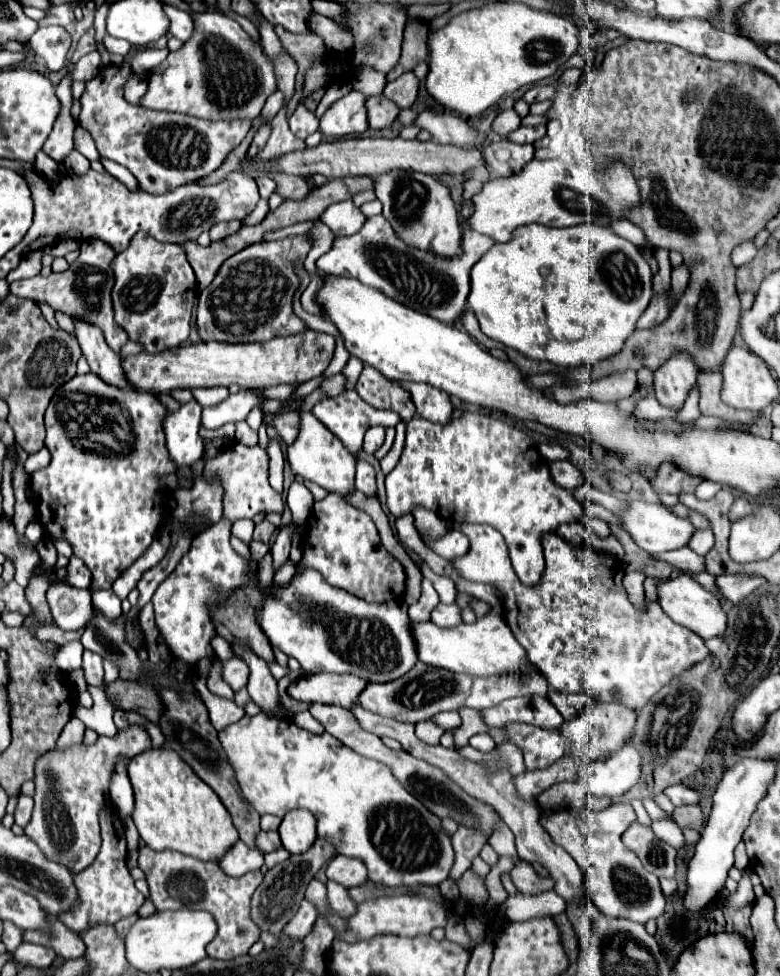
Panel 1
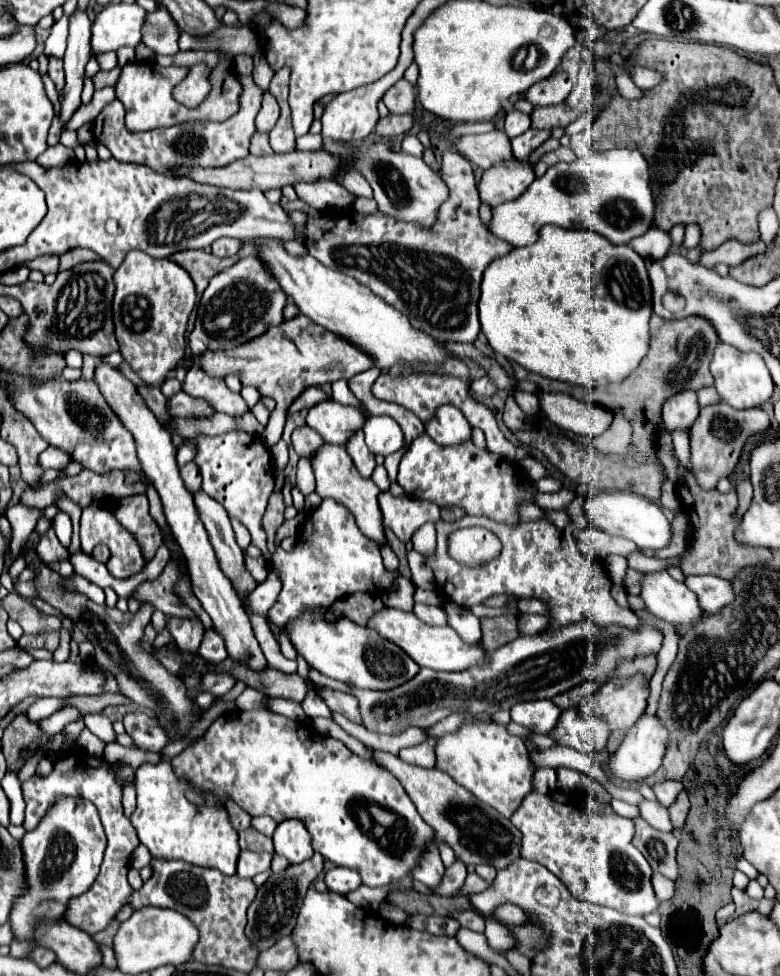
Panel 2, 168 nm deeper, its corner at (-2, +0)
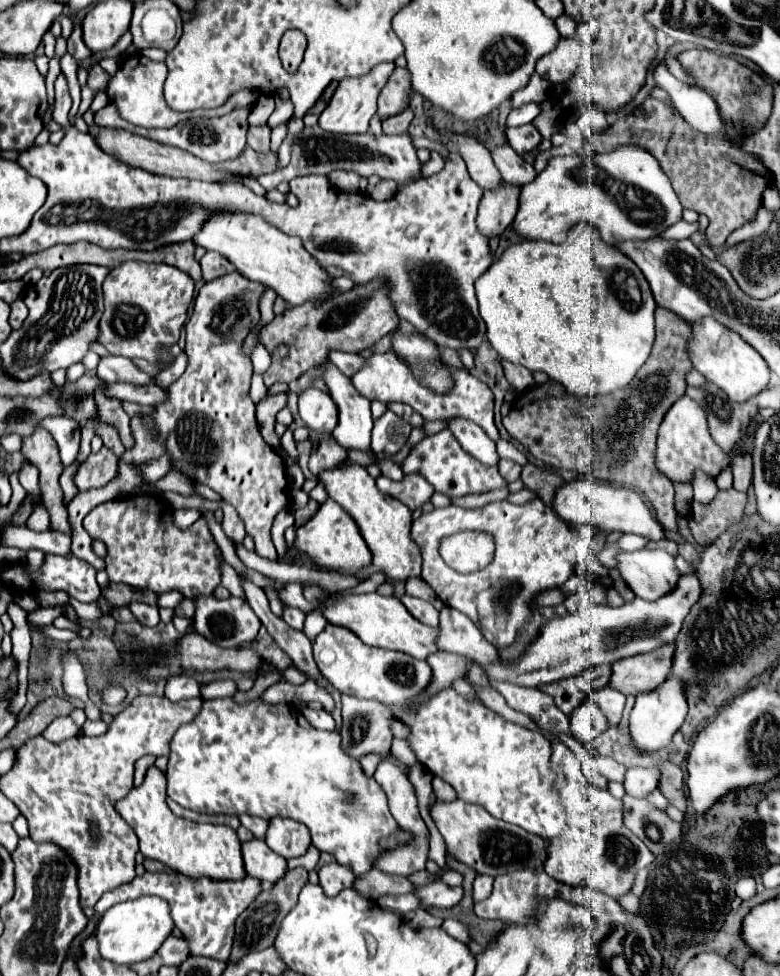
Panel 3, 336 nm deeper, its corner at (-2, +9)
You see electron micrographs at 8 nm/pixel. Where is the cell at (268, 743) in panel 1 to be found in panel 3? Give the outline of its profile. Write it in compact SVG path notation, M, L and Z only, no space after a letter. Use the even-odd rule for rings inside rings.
M231 696L229 698L221 698L221 700L207 700L203 702L201 706L201 712L187 724L183 724L175 736L171 738L171 754L169 754L169 760L166 771L167 779L167 795L171 800L175 800L179 806L183 808L189 808L193 812L205 812L205 814L235 814L235 816L241 816L241 814L253 814L253 816L259 816L259 818L265 818L265 820L271 820L275 816L281 816L281 818L291 818L291 820L297 820L301 824L307 826L311 838L313 838L313 844L321 850L321 852L329 852L335 856L335 860L341 864L341 866L349 866L353 870L355 876L367 872L373 868L373 860L381 854L381 848L379 848L379 840L393 834L399 826L395 822L395 818L391 816L389 812L389 806L387 806L387 796L383 794L381 786L377 786L377 782L373 778L367 778L361 770L361 764L353 758L349 758L343 750L341 750L341 736L337 732L323 732L323 730L317 730L313 728L307 718L303 714L299 714L299 710L291 708L289 704L267 704L263 702L261 698L257 700L251 700L251 702L245 702L245 704L237 704Z

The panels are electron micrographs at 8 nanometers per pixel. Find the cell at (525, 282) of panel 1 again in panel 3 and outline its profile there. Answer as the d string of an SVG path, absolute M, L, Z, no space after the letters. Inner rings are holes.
M577 224L569 230L565 242L561 244L551 244L545 240L525 240L519 244L511 244L501 258L491 264L481 278L475 282L475 290L477 290L477 302L479 302L479 314L487 324L487 340L491 342L491 346L497 350L497 354L513 364L525 366L531 372L545 372L551 380L555 380L557 384L561 384L569 394L581 394L581 396L599 396L599 394L609 394L617 388L627 386L633 376L637 374L637 370L645 364L645 360L651 354L651 346L655 340L655 318L654 312L657 308L653 294L649 290L649 284L645 280L645 276L641 274L641 270L627 258L623 256L617 248L605 244L597 232L593 228L589 228L587 224Z

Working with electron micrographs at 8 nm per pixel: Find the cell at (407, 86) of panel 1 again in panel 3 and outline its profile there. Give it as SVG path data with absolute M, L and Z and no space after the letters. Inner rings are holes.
M395 68L389 82L385 84L385 88L379 94L379 110L377 114L383 116L391 116L397 114L399 110L405 108L405 102L409 98L411 92L411 74L407 68Z

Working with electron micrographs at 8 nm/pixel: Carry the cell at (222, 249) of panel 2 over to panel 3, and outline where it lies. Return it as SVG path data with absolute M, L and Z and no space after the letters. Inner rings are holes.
M207 252L201 258L201 270L203 270L203 280L205 282L211 282L213 278L219 278L219 276L225 276L225 274L231 274L233 268L235 266L229 264L227 258L223 258L217 252Z

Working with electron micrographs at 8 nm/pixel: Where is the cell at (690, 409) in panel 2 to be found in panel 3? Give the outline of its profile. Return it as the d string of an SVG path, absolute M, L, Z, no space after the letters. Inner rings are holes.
M681 396L673 404L673 408L665 414L665 420L659 428L655 458L657 470L665 474L671 482L691 484L697 470L709 474L711 478L717 478L717 474L721 474L721 470L725 470L729 464L731 464L729 454L725 454L717 444L713 444L713 438L707 428L707 418L701 406L697 406L697 402L689 400L687 396Z

